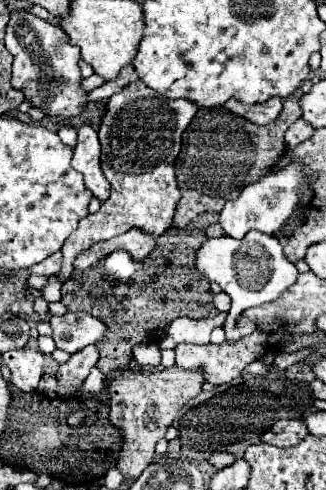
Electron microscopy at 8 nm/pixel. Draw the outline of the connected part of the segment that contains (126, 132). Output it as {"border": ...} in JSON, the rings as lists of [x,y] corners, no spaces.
{"border":[[[142,81],[128,83],[122,93],[110,97],[108,111],[104,113],[98,129],[98,139],[102,145],[102,171],[112,185],[112,195],[98,213],[84,217],[78,229],[64,241],[60,249],[64,255],[62,269],[58,273],[60,277],[70,277],[74,257],[98,241],[106,241],[130,229],[140,229],[160,237],[172,227],[172,217],[180,201],[174,161],[180,153],[182,133],[190,125],[196,111],[198,107],[192,105],[192,101],[160,99]]]}

